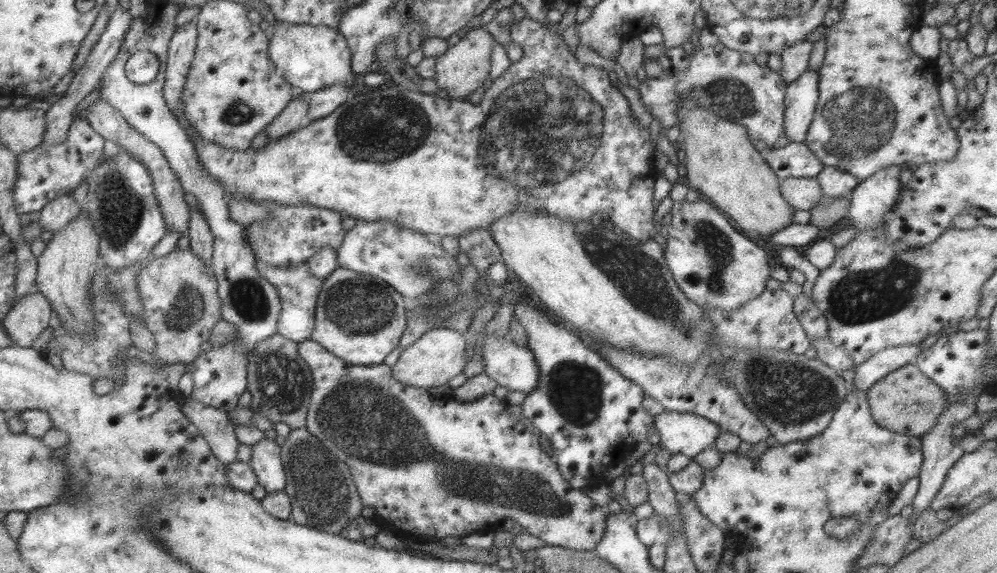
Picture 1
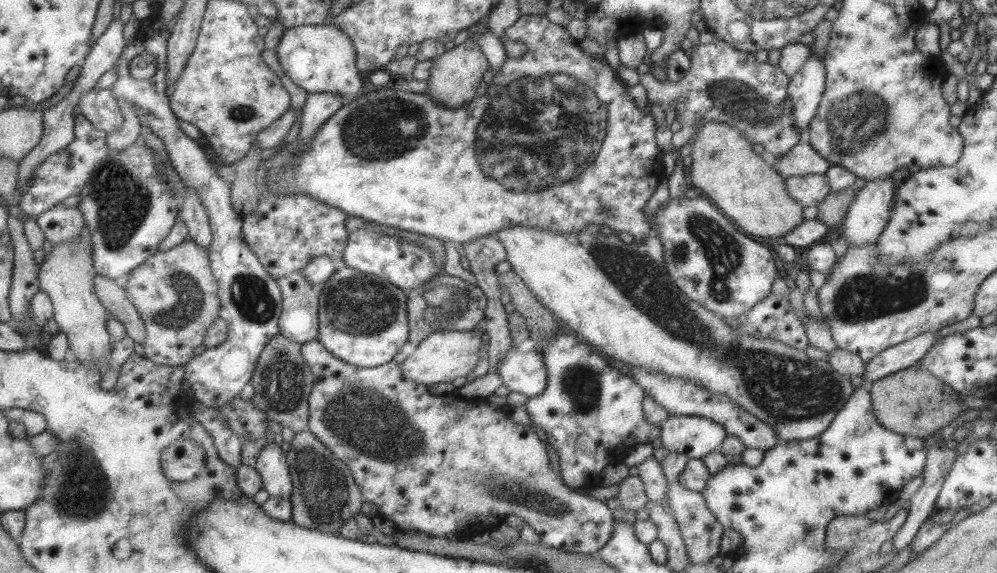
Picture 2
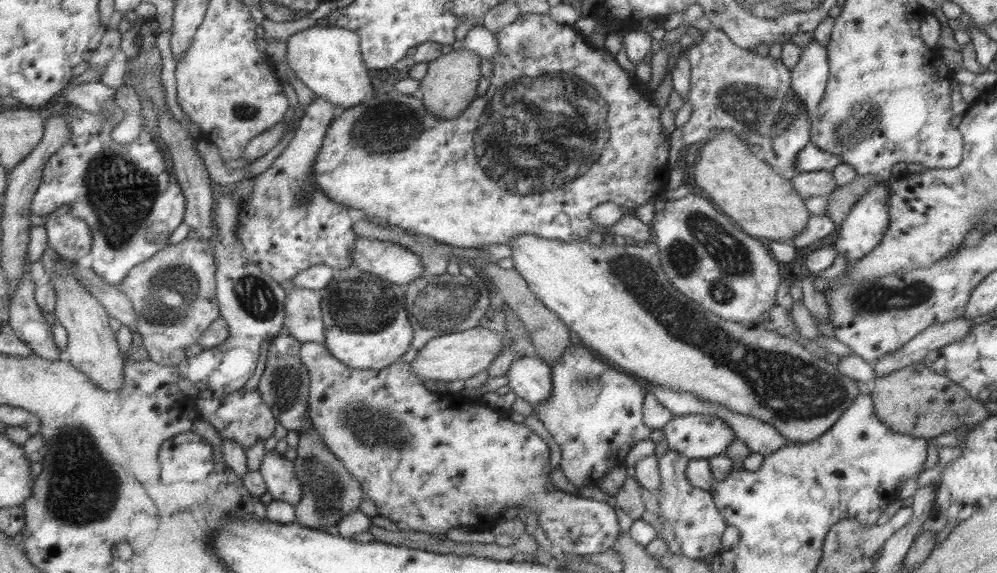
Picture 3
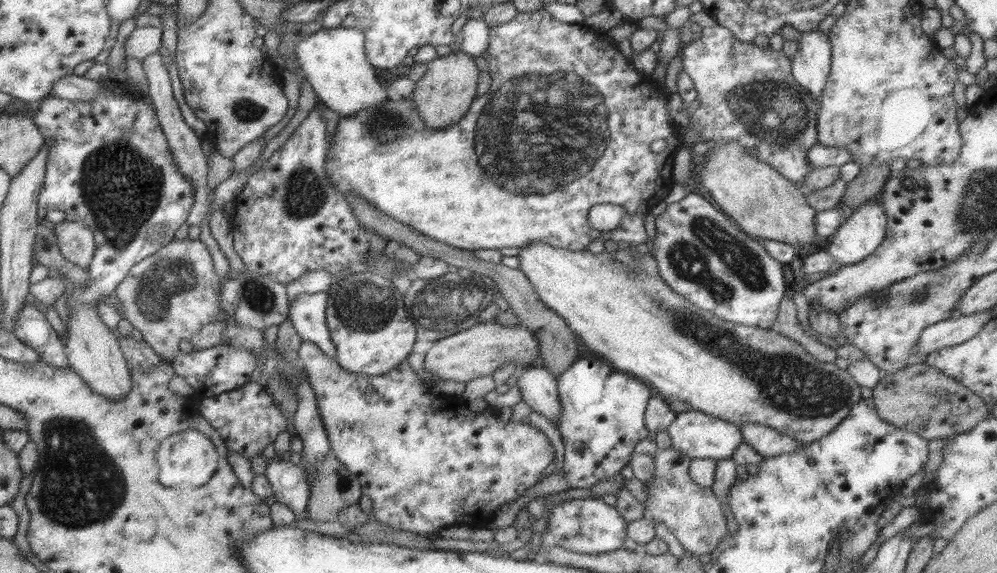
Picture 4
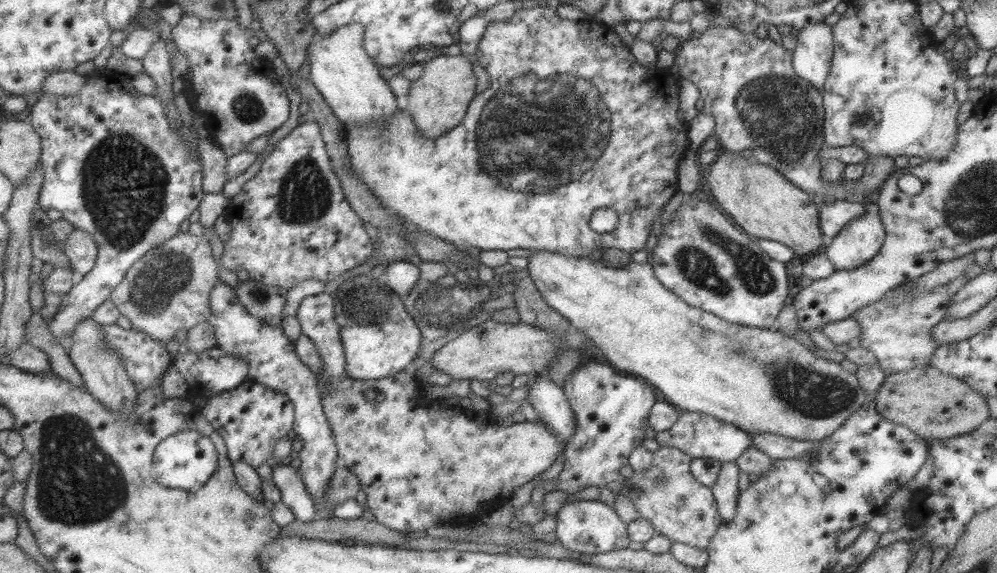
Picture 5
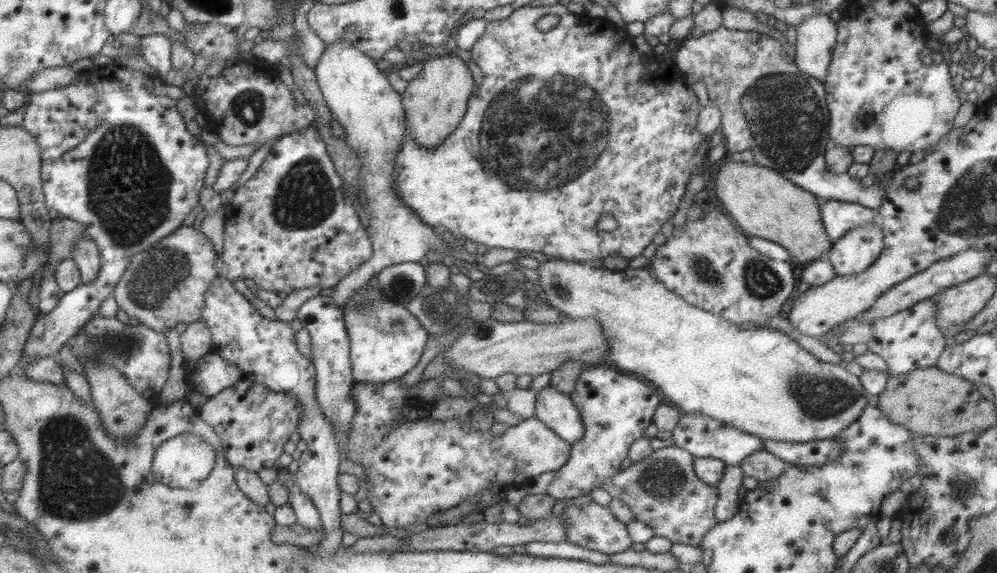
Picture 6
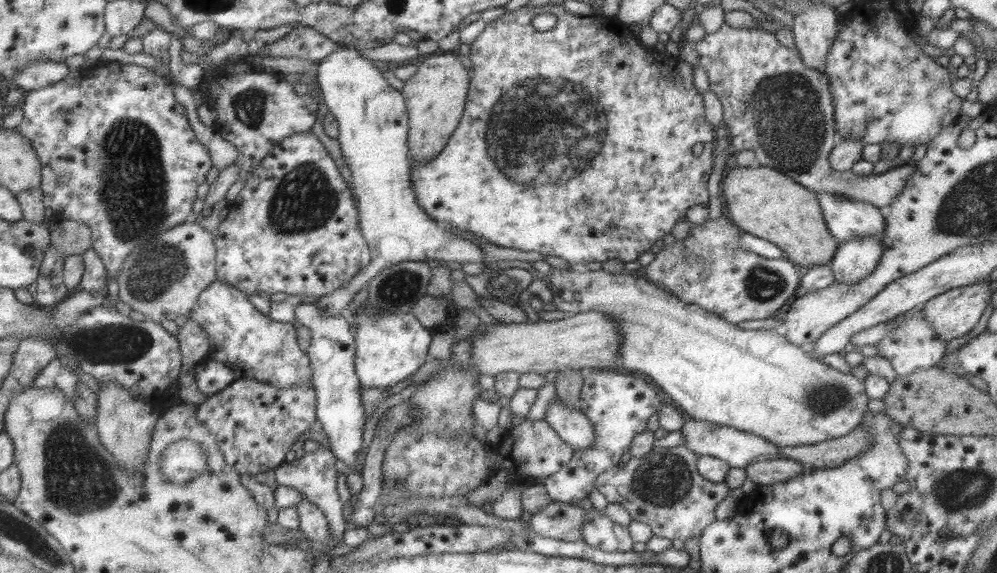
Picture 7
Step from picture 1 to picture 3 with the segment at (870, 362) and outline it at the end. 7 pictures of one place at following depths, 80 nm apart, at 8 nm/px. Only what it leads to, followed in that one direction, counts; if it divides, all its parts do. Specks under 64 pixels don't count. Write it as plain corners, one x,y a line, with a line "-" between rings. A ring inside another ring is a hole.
964,316
943,324
933,324
929,328
918,332
901,348
890,352
871,364
873,374
877,377
885,376
911,364
921,363
929,351
941,348
945,343
963,338
971,327
970,319

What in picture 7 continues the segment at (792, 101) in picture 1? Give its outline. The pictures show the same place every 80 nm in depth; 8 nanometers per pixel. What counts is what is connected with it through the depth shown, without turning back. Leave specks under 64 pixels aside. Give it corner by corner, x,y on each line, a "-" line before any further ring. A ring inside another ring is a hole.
811,4
803,12
793,16
793,40
795,47
799,51
798,56
803,61
805,68
813,69
822,72
825,65
825,57
829,53
829,49
833,45
837,37
837,22
842,10
833,6
825,6
824,4

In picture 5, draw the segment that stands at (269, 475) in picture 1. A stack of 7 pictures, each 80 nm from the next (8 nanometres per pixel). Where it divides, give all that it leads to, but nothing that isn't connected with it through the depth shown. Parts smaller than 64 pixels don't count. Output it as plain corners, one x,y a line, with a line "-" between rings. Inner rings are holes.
287,465
271,467
271,480
279,491
281,503
288,506
294,520
311,522
317,517
312,496
306,491
298,468

